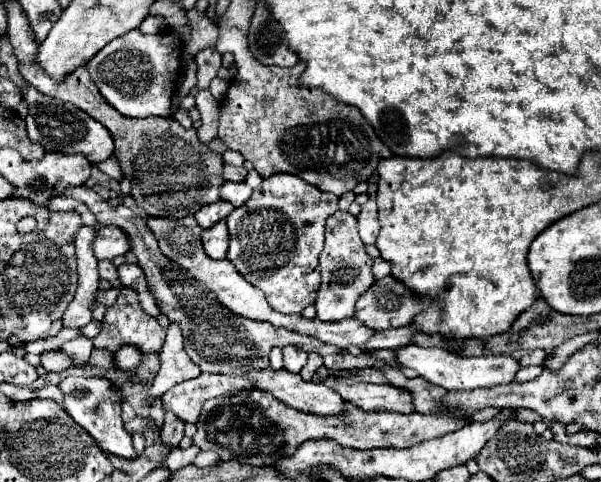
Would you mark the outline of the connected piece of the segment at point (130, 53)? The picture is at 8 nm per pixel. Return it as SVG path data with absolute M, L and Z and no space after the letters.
M132 30L106 44L86 66L100 94L120 114L130 118L170 116L170 96L174 94L182 68L180 48L180 42L168 32L146 36L138 30Z

